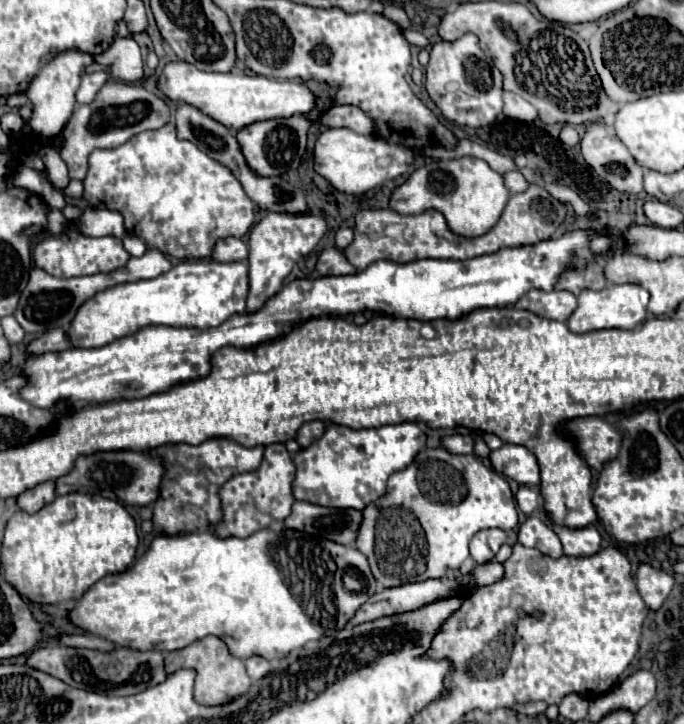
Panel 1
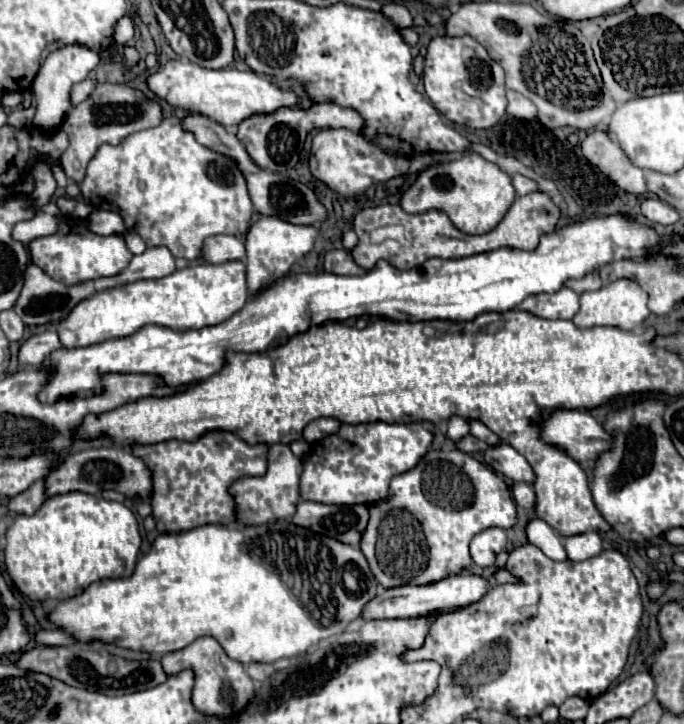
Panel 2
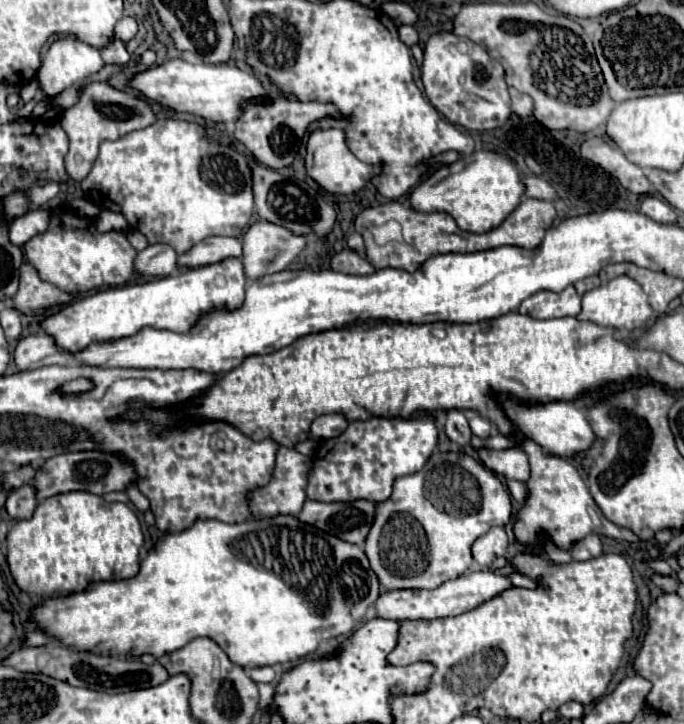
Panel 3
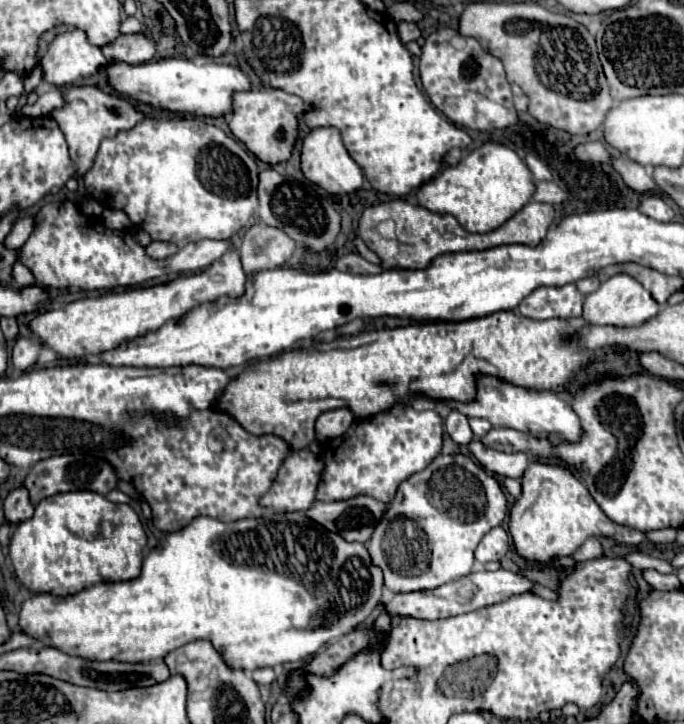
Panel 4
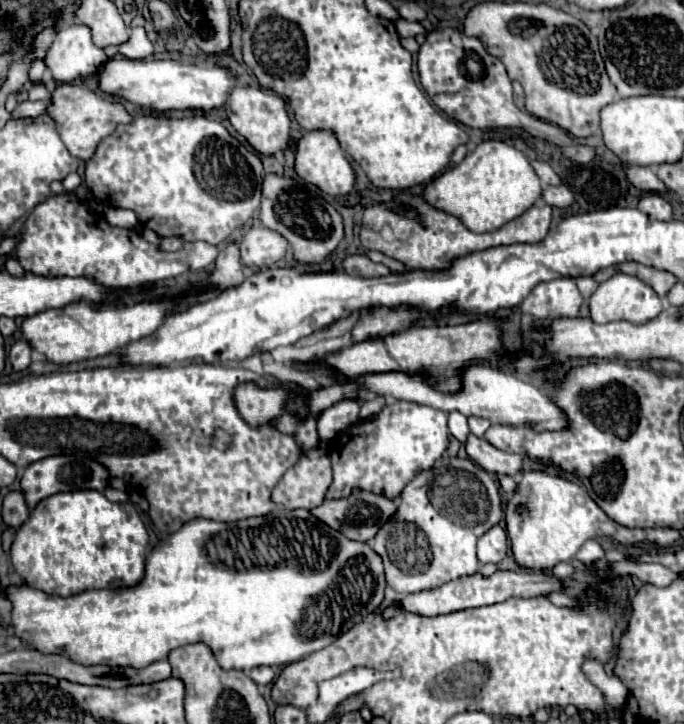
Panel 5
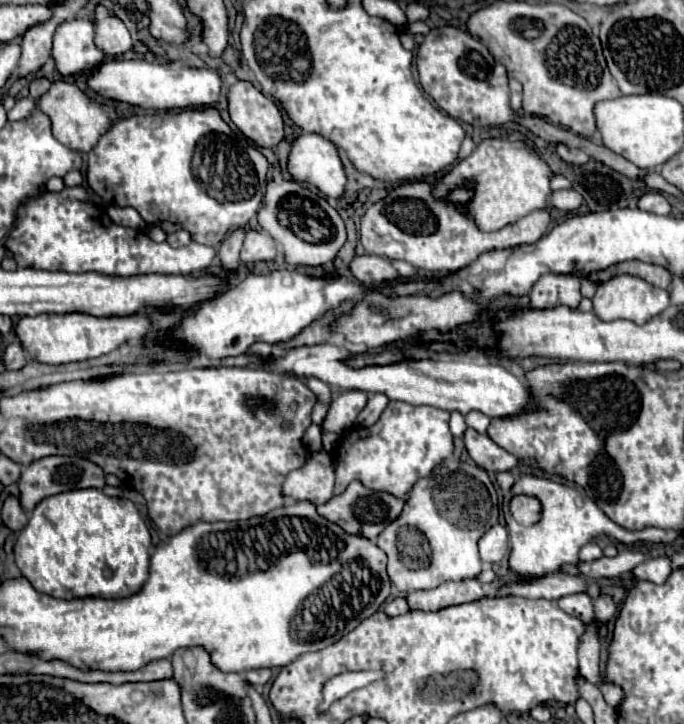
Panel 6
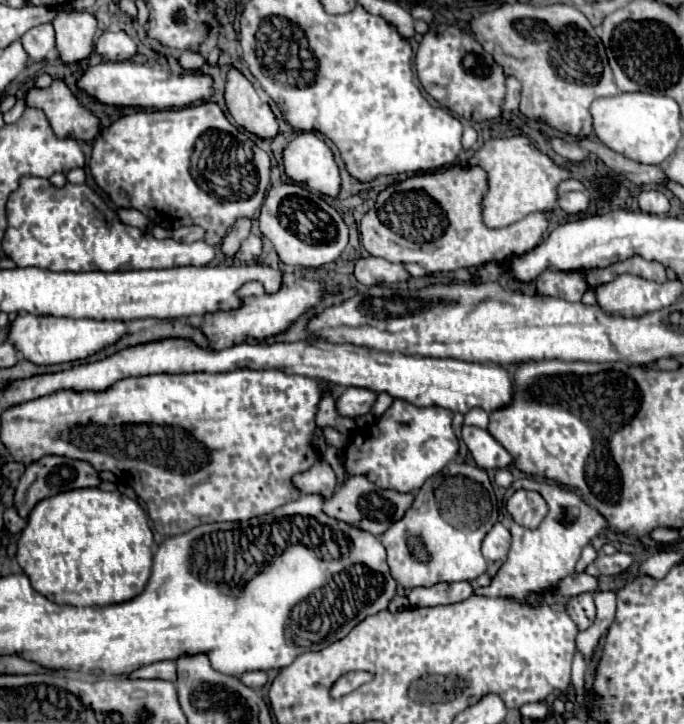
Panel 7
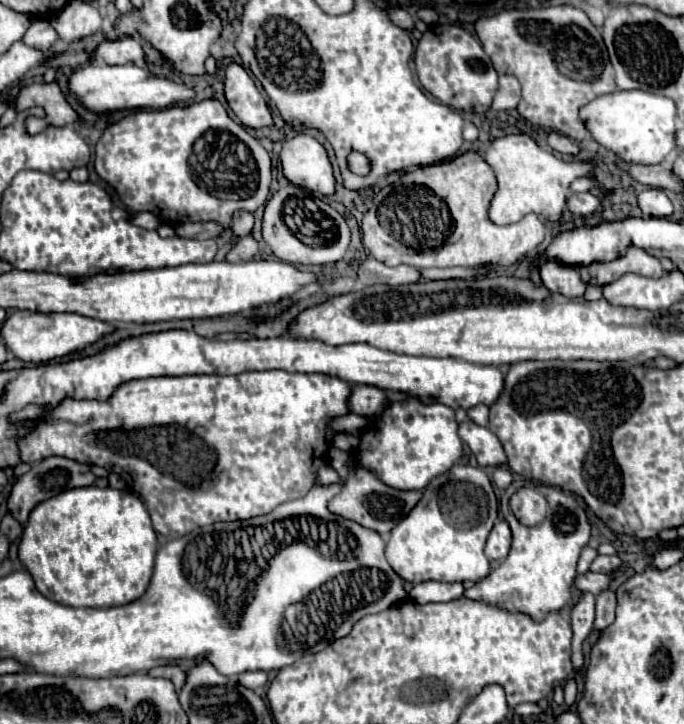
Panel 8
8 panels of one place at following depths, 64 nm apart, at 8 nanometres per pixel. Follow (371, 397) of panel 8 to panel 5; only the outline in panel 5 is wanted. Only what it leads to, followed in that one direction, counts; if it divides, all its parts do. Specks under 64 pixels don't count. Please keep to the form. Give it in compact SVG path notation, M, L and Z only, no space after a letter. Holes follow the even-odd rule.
M344 400L324 410L318 418L320 440L332 440L338 434L346 432L358 420L358 412L360 412L360 402L356 400Z

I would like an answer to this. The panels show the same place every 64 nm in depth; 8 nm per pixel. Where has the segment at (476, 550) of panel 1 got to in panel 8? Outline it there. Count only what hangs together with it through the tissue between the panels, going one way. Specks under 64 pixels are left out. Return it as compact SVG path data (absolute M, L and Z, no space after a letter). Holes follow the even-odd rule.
M500 520L494 524L488 540L486 540L486 548L484 554L492 560L504 560L508 556L510 550L510 542L512 542L512 534L510 534L510 526Z

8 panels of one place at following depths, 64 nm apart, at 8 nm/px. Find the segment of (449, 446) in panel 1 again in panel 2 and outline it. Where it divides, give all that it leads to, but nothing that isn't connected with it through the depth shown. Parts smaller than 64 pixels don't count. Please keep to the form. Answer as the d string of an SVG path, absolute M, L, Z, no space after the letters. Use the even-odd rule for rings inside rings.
M468 434L468 436L464 436L464 438L460 438L460 440L456 442L456 448L470 454L470 452L476 452L476 450L484 450L486 444L482 444L478 438L474 438L472 434Z

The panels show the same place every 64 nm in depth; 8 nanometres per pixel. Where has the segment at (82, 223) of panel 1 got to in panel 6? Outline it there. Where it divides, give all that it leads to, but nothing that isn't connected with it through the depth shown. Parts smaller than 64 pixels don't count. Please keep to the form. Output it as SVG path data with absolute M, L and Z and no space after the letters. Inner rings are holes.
M110 206L108 210L108 216L114 224L120 224L120 226L128 226L128 228L140 228L144 222L140 218L140 214L134 210L134 208L120 208L120 206Z

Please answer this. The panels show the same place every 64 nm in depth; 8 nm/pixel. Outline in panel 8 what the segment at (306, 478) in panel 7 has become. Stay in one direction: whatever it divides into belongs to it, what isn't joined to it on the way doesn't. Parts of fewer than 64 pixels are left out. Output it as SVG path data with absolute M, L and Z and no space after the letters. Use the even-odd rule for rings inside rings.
M320 466L316 470L316 484L318 486L328 486L328 484L334 484L334 482L338 482L338 474L330 466Z

